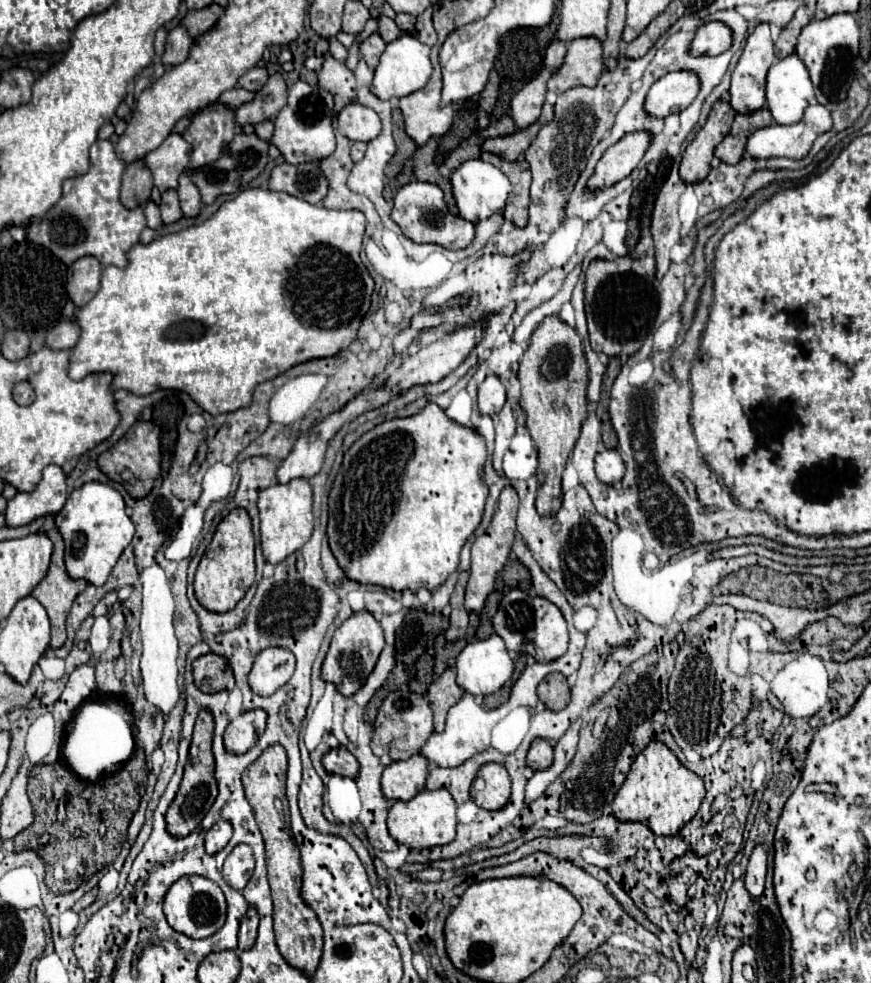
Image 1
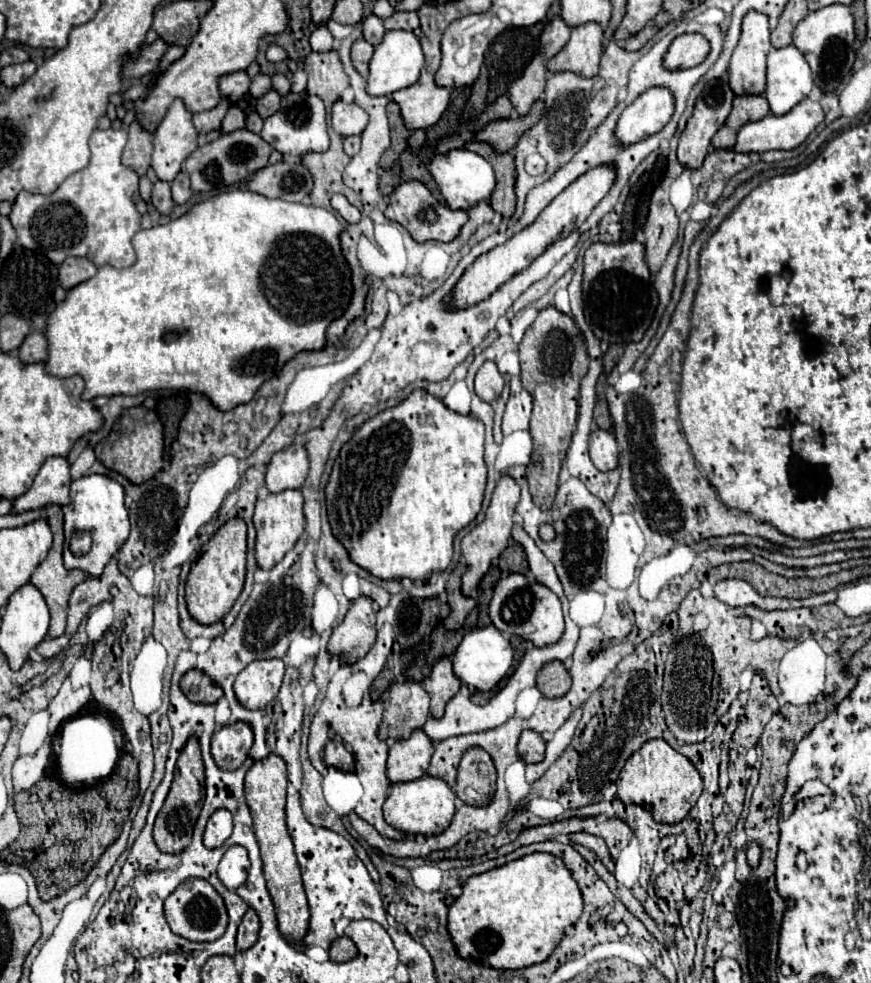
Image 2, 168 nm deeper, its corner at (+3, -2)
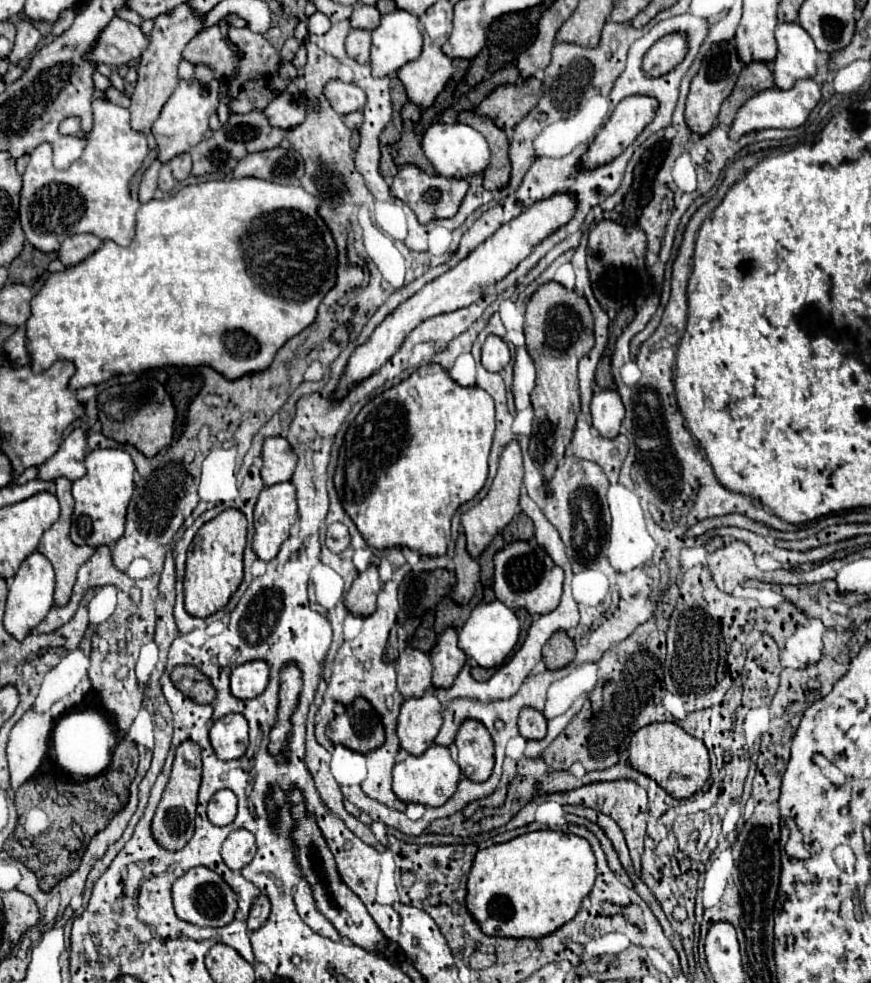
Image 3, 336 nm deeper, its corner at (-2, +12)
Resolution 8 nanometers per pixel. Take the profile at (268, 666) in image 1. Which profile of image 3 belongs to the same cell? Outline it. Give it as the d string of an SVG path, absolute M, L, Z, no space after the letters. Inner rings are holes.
M262 660L246 662L234 668L230 674L230 692L240 700L256 698L268 686L268 672L270 668Z

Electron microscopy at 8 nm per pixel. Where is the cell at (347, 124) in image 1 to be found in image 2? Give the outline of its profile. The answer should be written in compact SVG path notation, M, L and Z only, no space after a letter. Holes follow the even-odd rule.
M337 100L331 110L331 126L341 136L357 136L365 130L369 122L369 114L357 104L345 104Z

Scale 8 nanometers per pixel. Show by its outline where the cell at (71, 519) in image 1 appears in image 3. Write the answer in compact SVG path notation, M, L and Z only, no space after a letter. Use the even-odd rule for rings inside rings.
M100 448L88 452L86 476L72 484L72 496L76 500L72 516L72 540L76 544L88 546L108 546L114 544L124 534L126 508L134 492L134 462L126 450L120 448Z

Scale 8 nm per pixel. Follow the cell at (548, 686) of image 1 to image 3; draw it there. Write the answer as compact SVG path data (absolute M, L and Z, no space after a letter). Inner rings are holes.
M554 632L550 642L546 642L546 646L542 648L542 660L546 664L548 670L558 670L568 666L574 660L574 642L572 638L568 638L566 632Z

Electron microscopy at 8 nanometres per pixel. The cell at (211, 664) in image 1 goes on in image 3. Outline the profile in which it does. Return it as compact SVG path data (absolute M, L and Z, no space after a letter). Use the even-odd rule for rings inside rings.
M176 666L170 674L172 684L192 698L198 704L212 704L216 700L216 692L210 680L194 666Z

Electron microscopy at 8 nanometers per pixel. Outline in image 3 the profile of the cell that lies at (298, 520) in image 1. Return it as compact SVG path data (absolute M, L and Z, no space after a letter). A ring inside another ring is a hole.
M292 482L264 488L254 510L254 554L262 562L270 562L278 554L282 542L288 538L290 528L298 518L296 490Z

